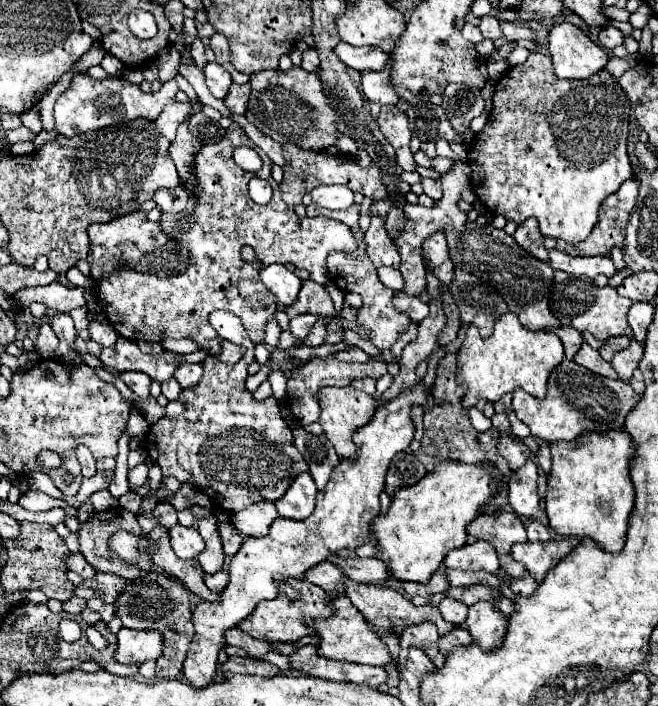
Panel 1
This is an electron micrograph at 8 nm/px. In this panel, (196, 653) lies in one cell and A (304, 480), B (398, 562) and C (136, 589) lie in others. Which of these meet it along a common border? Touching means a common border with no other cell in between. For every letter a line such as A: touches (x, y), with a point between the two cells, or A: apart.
A: touches (304, 518)
B: touches (371, 521)
C: touches (189, 643)

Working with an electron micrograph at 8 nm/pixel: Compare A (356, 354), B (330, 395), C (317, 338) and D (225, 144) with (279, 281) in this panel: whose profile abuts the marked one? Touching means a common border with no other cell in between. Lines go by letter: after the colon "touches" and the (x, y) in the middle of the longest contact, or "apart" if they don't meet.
A: apart
B: apart
C: apart
D: touches (263, 282)

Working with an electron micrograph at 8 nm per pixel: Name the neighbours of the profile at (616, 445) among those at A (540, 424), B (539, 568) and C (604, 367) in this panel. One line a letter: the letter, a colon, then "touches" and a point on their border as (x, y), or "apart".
A: touches (584, 432)
B: touches (568, 537)
C: apart

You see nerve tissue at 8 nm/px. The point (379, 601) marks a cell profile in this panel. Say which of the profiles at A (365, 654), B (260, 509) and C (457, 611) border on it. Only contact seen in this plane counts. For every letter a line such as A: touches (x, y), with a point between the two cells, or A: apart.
A: touches (361, 613)
B: apart
C: touches (445, 618)

